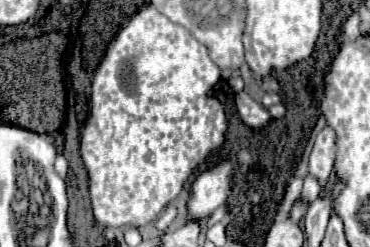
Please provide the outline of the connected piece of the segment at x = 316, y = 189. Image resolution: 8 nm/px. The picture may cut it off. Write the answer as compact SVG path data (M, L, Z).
M307 174L307 176L305 176L305 184L303 184L303 196L305 196L307 202L311 204L319 194L321 194L321 184L319 184L319 180L317 180L315 176Z

